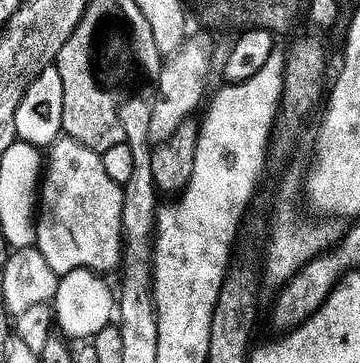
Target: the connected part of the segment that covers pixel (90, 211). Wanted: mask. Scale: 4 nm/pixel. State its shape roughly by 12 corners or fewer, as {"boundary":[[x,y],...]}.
{"boundary":[[66,137],[41,183],[57,276],[123,261],[124,188]]}

